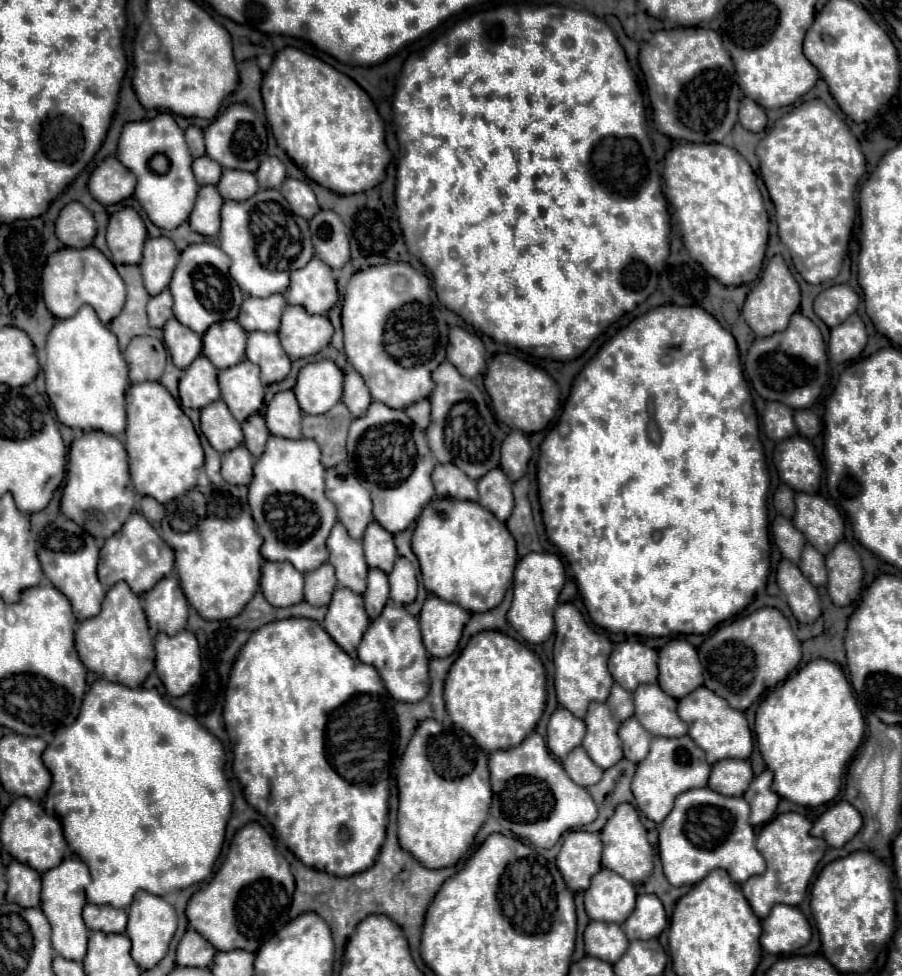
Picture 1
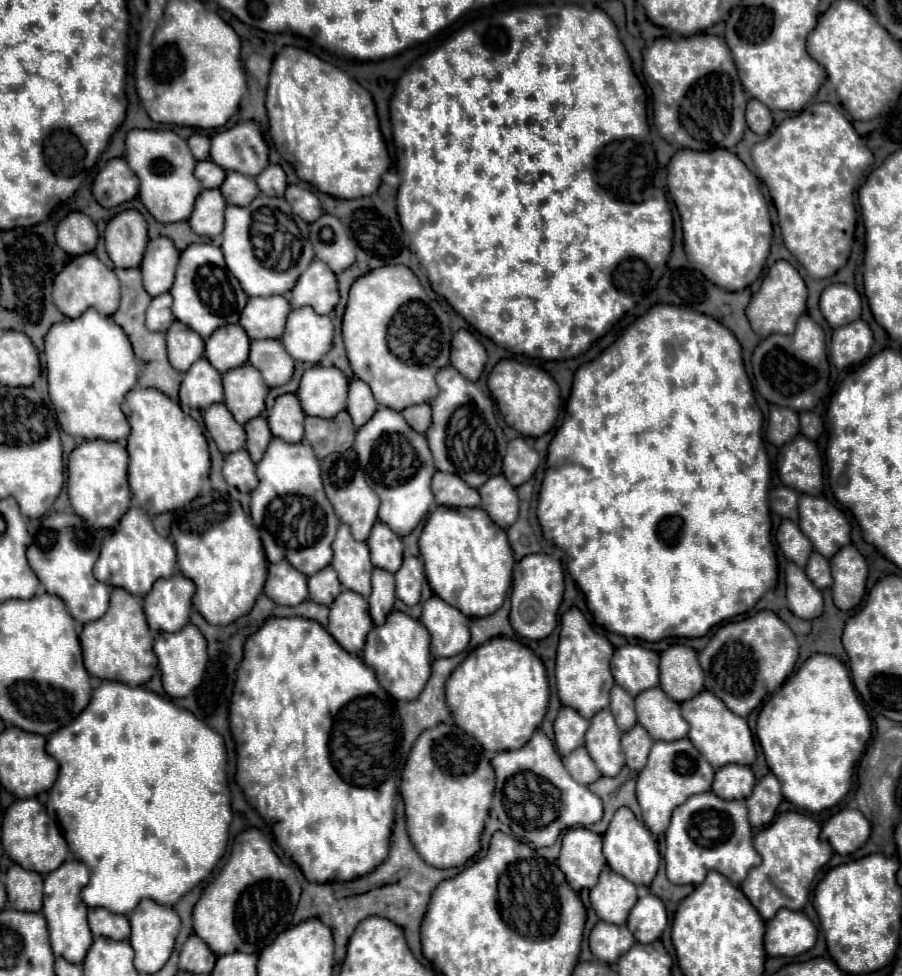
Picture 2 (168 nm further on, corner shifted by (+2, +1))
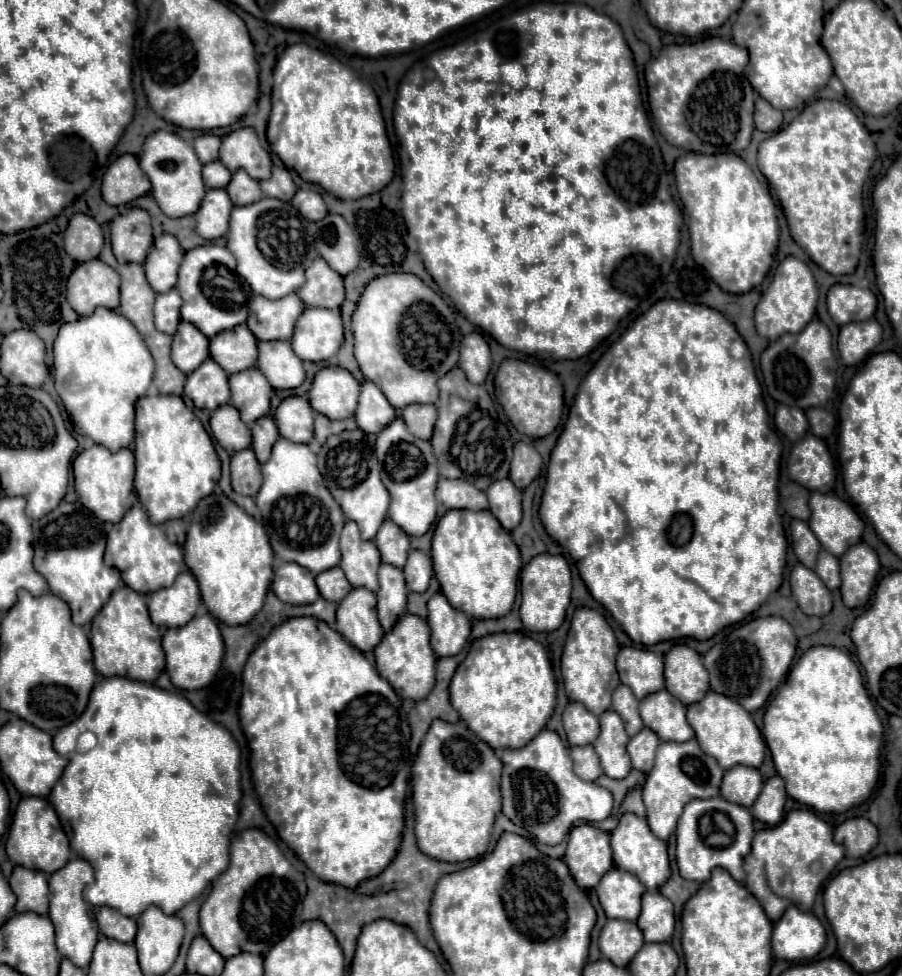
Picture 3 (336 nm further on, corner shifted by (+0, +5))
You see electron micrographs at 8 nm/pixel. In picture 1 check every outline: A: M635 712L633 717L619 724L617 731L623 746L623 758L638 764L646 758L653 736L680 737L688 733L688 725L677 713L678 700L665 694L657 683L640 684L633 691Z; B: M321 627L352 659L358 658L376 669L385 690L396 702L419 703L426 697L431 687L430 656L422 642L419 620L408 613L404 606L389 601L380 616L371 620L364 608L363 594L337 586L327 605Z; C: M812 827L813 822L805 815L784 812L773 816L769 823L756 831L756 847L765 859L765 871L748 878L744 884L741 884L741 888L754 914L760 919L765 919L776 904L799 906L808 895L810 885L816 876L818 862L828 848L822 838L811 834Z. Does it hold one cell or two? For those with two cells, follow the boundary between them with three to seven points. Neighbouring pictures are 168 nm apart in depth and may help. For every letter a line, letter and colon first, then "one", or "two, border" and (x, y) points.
A: two, border (633, 715), (639, 724), (652, 736)
B: two, border (371, 620), (356, 647), (357, 657)
C: one

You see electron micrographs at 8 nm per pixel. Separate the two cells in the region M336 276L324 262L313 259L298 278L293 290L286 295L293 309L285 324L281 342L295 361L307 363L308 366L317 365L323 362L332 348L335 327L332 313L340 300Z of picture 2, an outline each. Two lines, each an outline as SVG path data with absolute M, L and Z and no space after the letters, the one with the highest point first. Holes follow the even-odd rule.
M313 259L286 295L287 300L293 307L311 306L318 314L332 315L340 300L336 276L324 262Z
M311 306L293 307L281 342L293 360L317 365L332 348L332 315L318 314Z

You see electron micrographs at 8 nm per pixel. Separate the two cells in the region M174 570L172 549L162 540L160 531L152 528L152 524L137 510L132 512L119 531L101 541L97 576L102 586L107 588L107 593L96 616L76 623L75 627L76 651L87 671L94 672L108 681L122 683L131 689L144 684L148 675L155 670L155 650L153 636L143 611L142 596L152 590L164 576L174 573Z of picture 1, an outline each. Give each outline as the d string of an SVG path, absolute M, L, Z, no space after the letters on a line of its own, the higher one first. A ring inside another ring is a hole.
M137 510L132 512L119 531L100 543L97 576L104 588L126 582L132 593L142 597L152 590L160 579L174 573L174 570L172 549L162 540L160 531L152 528L152 524Z
M126 582L107 588L101 610L96 616L76 623L75 647L87 671L131 689L141 687L155 670L153 636L143 611L142 597L132 593Z

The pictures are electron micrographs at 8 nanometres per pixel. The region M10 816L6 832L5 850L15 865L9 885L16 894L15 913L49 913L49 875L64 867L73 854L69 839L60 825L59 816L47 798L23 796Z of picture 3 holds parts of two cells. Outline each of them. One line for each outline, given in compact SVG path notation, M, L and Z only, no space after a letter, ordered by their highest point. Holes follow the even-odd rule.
M23 796L10 816L6 832L5 850L14 865L32 870L40 870L52 875L64 867L73 854L69 839L60 825L59 816L47 798Z
M15 865L9 876L9 885L16 894L15 913L49 913L49 875L40 870Z

